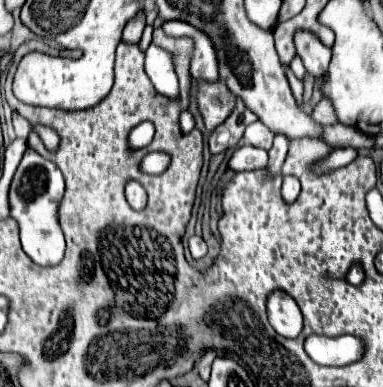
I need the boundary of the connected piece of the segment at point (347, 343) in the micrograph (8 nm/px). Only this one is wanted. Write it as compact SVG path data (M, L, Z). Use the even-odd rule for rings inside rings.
M351 334L342 336L309 336L305 340L305 352L313 362L323 366L347 366L363 358L365 344Z

